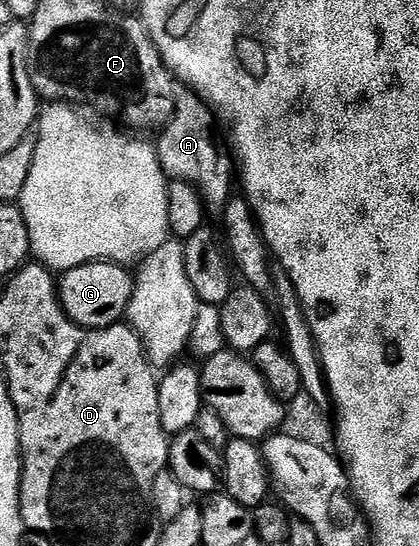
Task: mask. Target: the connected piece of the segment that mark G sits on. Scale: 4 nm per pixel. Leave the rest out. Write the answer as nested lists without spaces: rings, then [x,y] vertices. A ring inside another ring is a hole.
[[[86,262],[62,271],[57,278],[57,289],[67,319],[86,330],[104,330],[122,323],[135,290],[132,271],[127,270],[130,269],[118,262]]]

